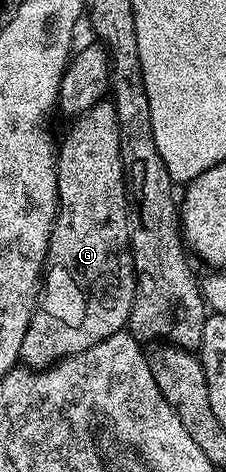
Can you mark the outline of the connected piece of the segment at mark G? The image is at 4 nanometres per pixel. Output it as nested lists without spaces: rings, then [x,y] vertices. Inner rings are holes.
[[[105,99],[99,101],[94,107],[90,107],[85,113],[80,114],[71,122],[72,125],[68,129],[68,134],[65,135],[64,141],[62,137],[62,144],[58,149],[58,156],[56,158],[56,174],[58,175],[58,191],[60,192],[60,206],[56,212],[56,222],[52,228],[52,233],[48,236],[48,260],[42,274],[42,284],[40,287],[40,295],[36,299],[36,305],[32,308],[32,318],[30,319],[30,327],[26,327],[26,339],[22,339],[22,351],[20,352],[20,361],[29,369],[46,369],[50,365],[56,364],[63,357],[69,357],[71,353],[81,353],[90,347],[94,347],[94,343],[98,343],[102,339],[106,339],[110,335],[121,332],[127,326],[128,316],[130,315],[130,307],[134,303],[134,291],[136,290],[136,272],[134,271],[134,263],[132,262],[132,238],[130,236],[130,206],[128,203],[128,194],[124,188],[124,168],[122,167],[122,155],[120,154],[120,144],[118,143],[118,119],[116,118],[116,106],[112,104],[111,100]]]

